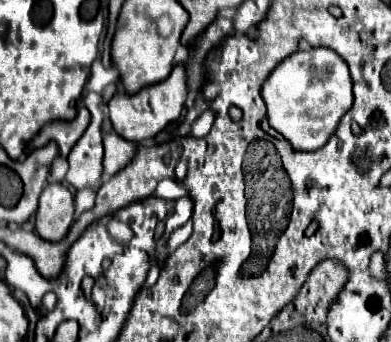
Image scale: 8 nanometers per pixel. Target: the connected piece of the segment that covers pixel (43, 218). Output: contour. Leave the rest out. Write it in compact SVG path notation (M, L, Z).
M61 182L47 184L39 196L39 210L35 220L37 234L49 242L61 240L73 224L73 212L73 192Z

